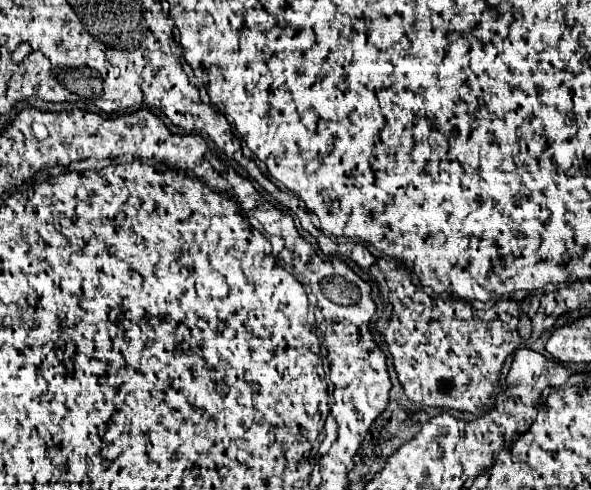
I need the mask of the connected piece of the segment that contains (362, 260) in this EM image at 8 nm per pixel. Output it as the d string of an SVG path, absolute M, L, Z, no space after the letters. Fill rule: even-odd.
M354 243L352 252L349 256L362 270L365 270L369 266L369 260L376 260L363 244Z

